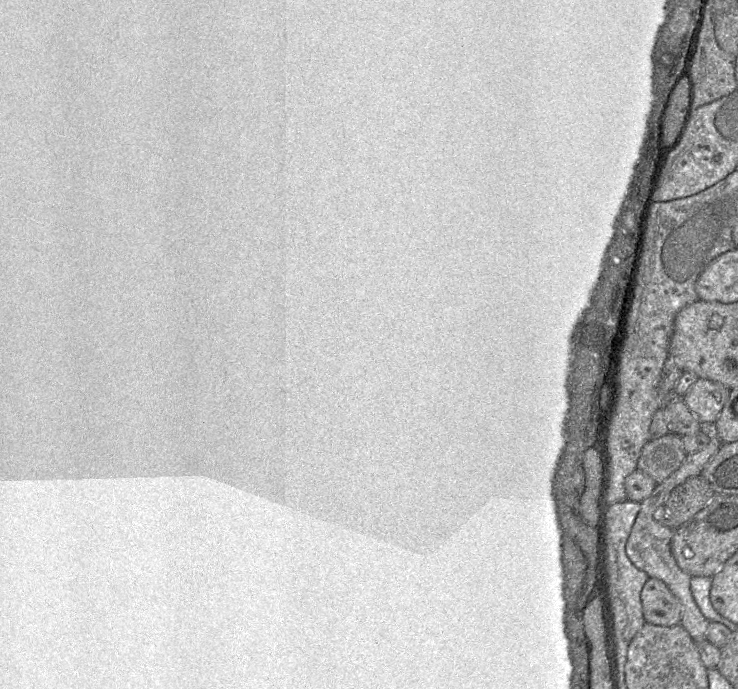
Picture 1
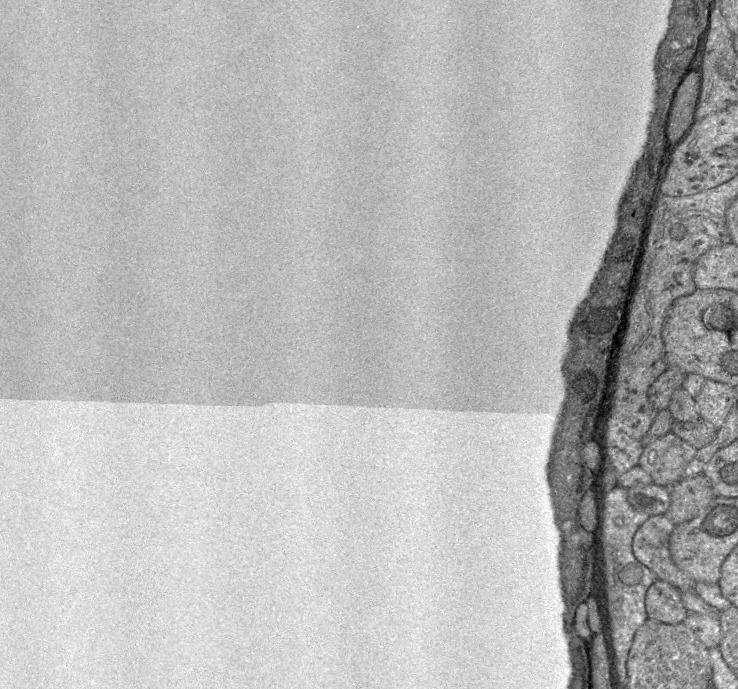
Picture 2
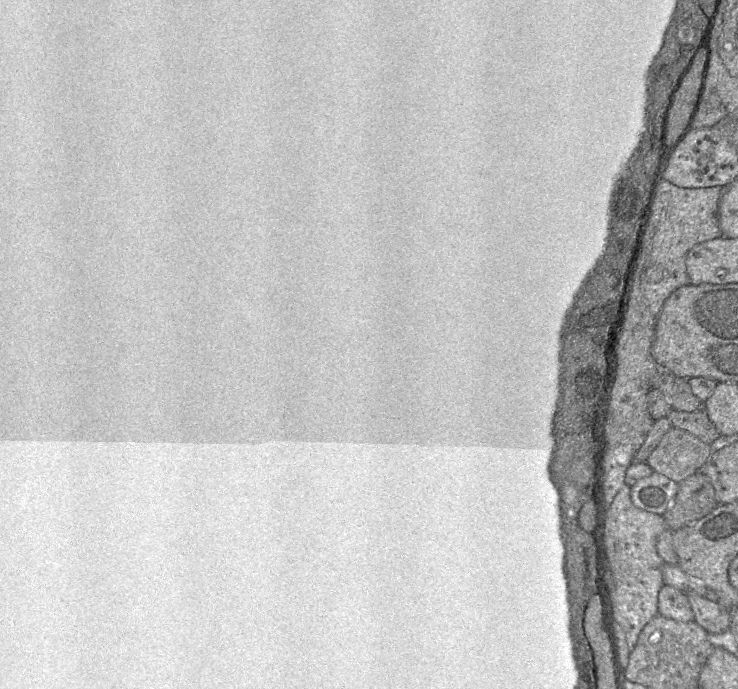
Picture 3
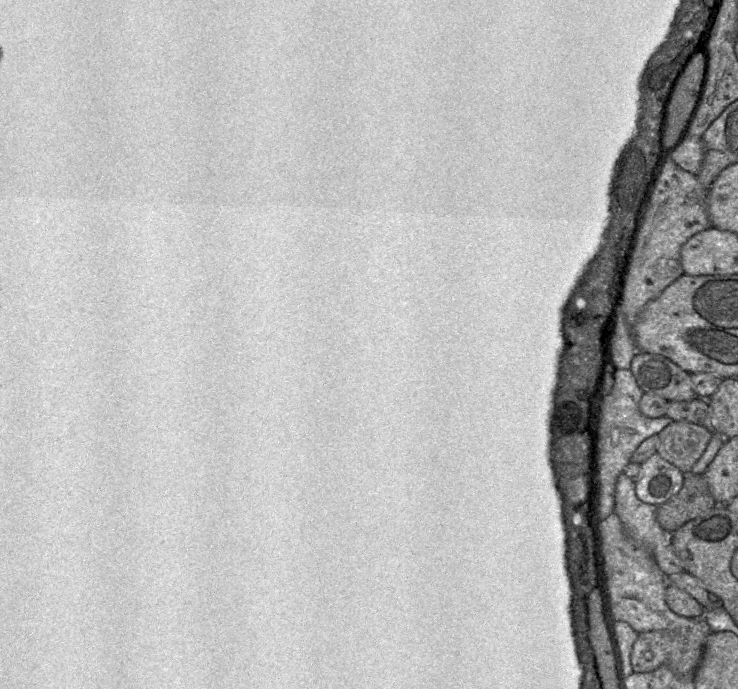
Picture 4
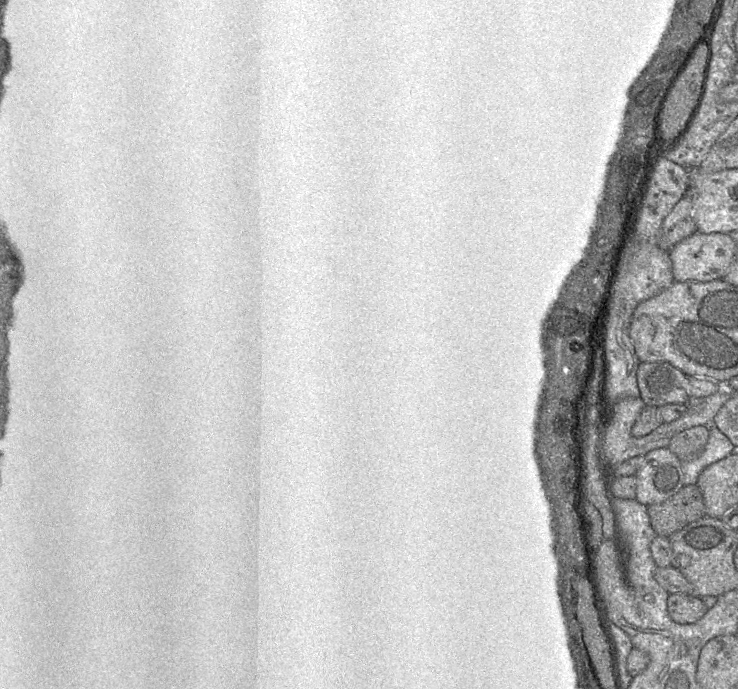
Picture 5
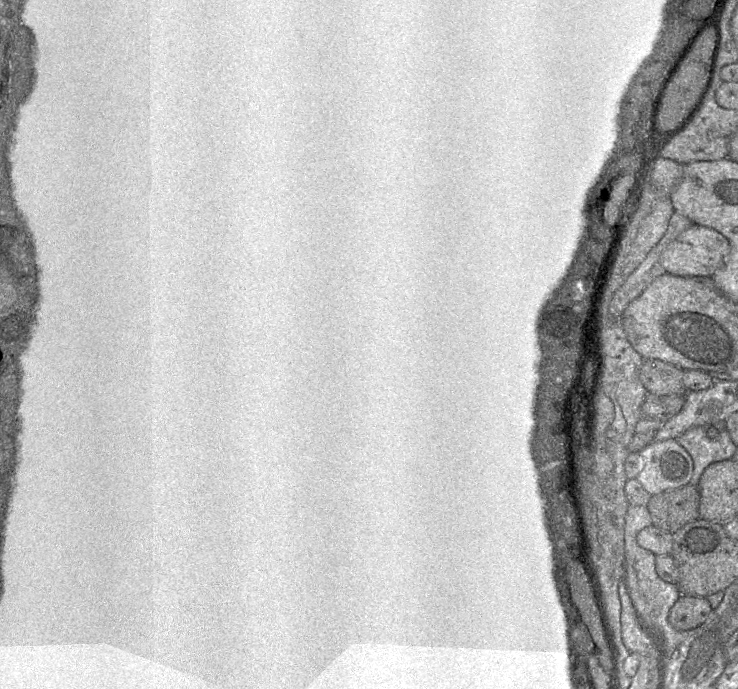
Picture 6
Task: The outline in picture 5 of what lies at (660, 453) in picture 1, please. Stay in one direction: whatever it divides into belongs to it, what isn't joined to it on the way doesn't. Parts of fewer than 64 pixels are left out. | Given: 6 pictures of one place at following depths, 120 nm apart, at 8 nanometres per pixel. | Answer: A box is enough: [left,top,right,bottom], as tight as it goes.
[668,426,708,463]

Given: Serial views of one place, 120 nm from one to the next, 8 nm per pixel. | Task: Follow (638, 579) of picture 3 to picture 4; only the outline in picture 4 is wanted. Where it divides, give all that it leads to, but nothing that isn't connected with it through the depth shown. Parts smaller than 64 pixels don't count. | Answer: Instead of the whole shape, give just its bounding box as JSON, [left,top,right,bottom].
[613,472,669,552]

